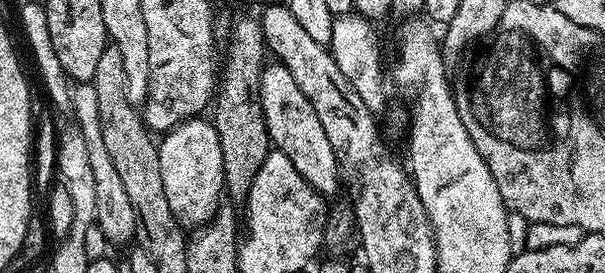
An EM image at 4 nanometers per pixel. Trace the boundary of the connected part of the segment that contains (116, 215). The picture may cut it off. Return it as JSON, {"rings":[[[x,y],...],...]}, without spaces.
{"rings":[[[79,82],[73,88],[74,109],[77,127],[85,134],[85,146],[89,146],[89,163],[93,170],[93,183],[97,186],[97,214],[95,224],[105,234],[108,245],[130,245],[135,240],[135,211],[133,202],[129,202],[129,194],[121,182],[121,174],[117,174],[117,166],[113,166],[113,158],[109,158],[109,150],[105,150],[105,138],[101,138],[101,113],[97,110],[97,90],[89,82]]]}

